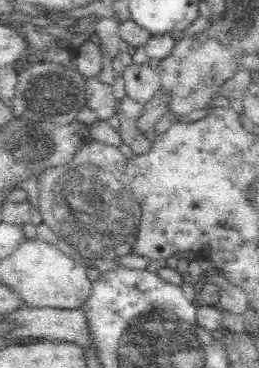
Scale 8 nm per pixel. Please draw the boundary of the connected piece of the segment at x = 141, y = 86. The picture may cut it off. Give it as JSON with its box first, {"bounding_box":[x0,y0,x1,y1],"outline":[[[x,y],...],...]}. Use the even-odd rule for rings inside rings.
{"bounding_box":[122,64,161,105],"outline":[[[131,64],[122,75],[125,80],[126,95],[145,105],[161,89],[161,78],[155,67]]]}

